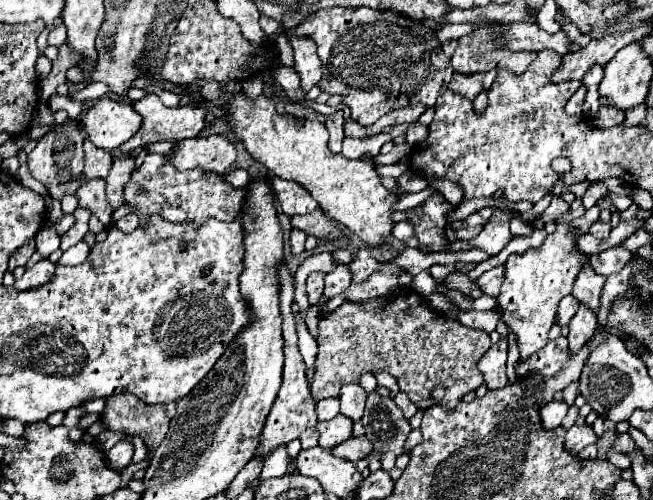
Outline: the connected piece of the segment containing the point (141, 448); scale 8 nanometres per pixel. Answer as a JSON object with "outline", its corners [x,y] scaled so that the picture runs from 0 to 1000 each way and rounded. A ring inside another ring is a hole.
{"outline":[[[196,872],[194,878],[199,880],[205,890],[205,912],[208,916],[202,916],[201,926],[210,928],[222,920],[225,916],[224,910],[227,906],[227,900],[219,880],[211,872]]]}

